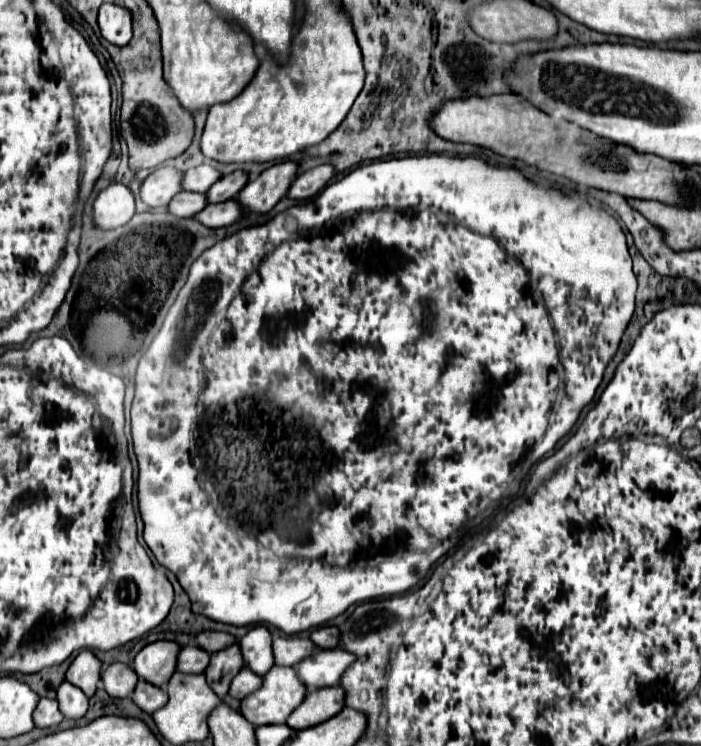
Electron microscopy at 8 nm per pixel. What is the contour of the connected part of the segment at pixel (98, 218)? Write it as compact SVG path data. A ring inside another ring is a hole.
M111 182L93 202L93 224L101 230L125 226L135 214L135 200L125 184Z

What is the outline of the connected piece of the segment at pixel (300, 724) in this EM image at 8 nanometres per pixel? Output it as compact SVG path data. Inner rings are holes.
M341 686L317 688L305 694L303 702L287 718L287 726L291 726L293 730L311 728L335 716L341 708L343 708L343 688Z

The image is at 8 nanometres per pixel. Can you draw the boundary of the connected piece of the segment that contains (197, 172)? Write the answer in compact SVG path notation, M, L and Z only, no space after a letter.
M197 166L197 168L189 168L183 174L183 190L189 192L207 192L215 182L219 180L217 170L213 170L211 166Z

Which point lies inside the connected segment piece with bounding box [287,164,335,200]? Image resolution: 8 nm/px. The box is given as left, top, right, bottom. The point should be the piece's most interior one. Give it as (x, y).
(307, 184)

